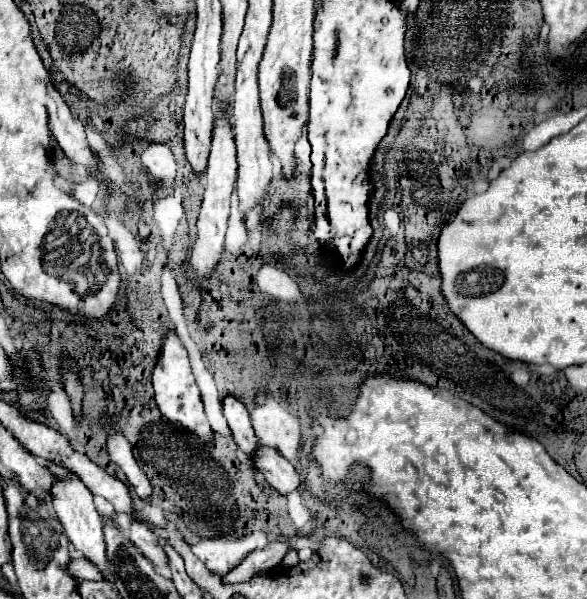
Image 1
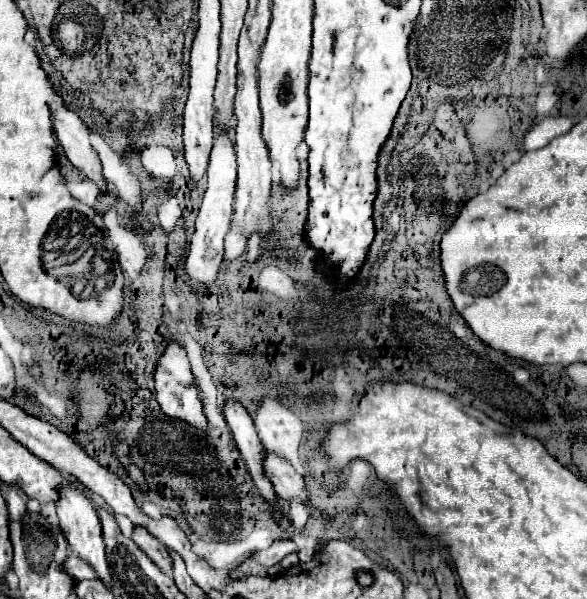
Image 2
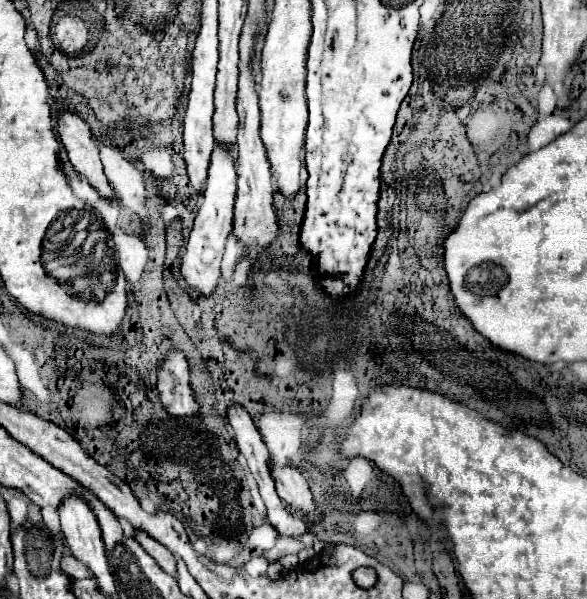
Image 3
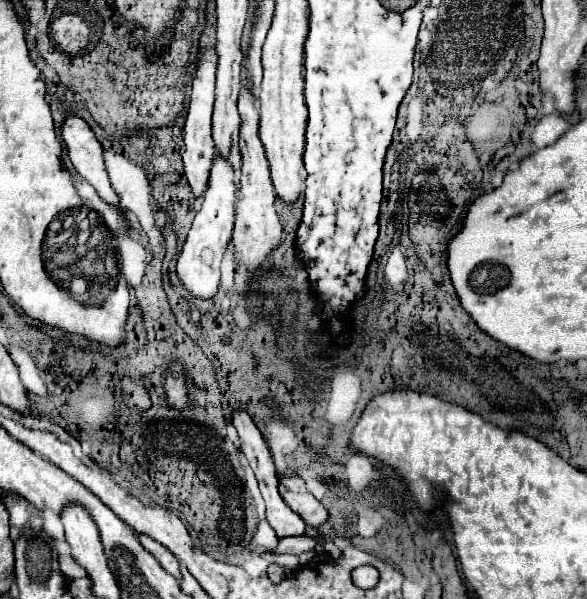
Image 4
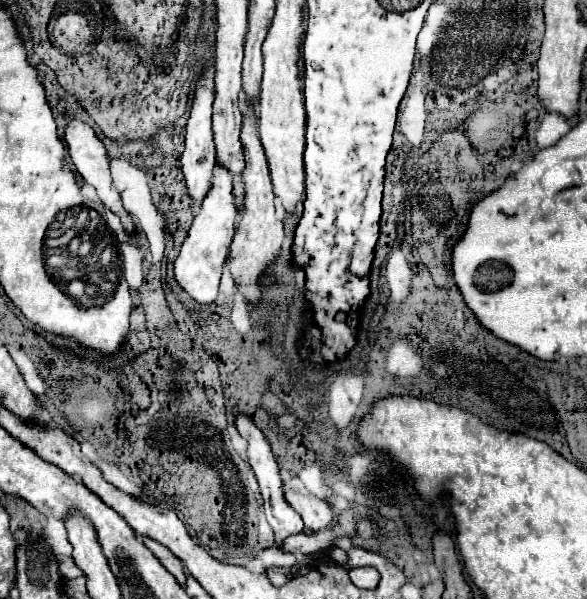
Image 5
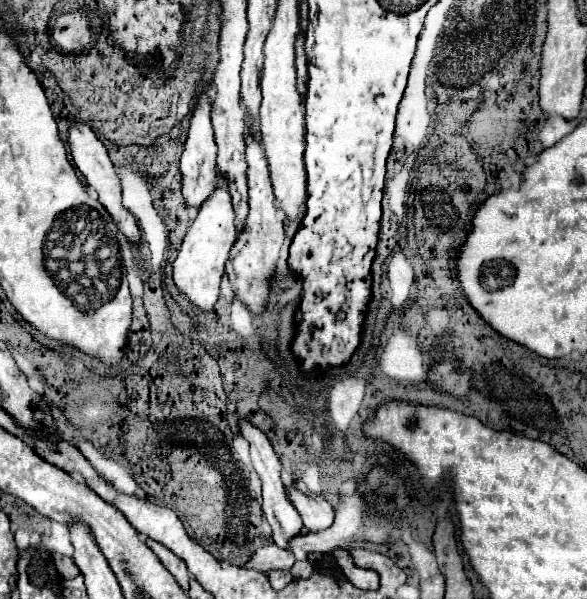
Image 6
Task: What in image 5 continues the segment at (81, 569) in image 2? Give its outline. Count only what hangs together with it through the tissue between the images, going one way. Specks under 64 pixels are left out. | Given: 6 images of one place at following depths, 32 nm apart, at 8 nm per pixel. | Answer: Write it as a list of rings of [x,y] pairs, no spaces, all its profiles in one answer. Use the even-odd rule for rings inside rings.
[[[56,556],[56,562],[58,562],[58,570],[60,570],[60,574],[64,578],[78,578],[78,576],[82,576],[82,570],[74,564],[72,558],[68,558],[68,556]]]

